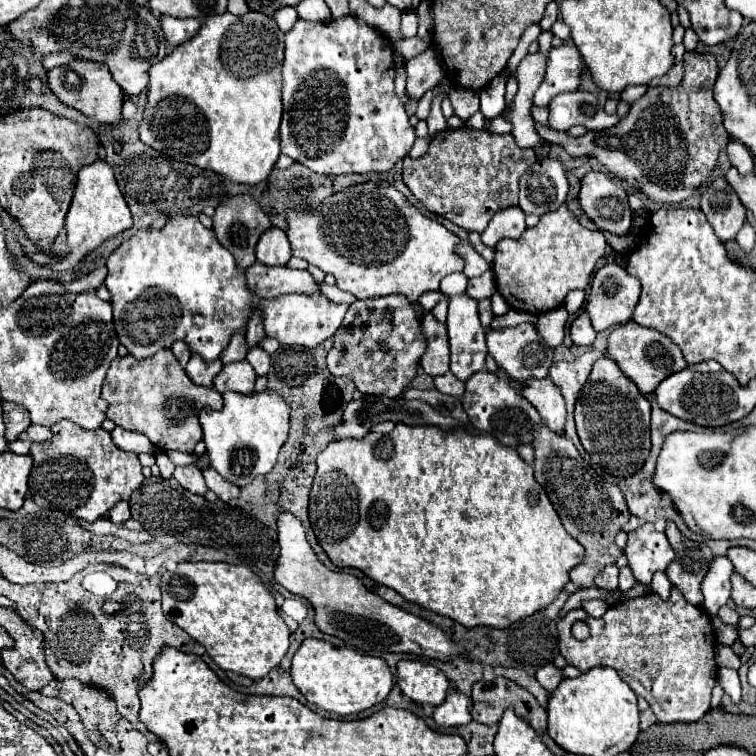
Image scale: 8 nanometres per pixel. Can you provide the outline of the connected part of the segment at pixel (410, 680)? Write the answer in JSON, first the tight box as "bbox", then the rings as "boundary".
{"bbox":[397,660,449,706],"boundary":[[[399,660],[397,686],[407,698],[417,704],[439,706],[447,696],[449,680],[433,664],[421,660]]]}

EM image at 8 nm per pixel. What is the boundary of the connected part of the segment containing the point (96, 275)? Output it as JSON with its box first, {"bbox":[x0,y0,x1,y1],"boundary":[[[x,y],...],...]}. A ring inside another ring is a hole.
{"bbox":[61,266,107,293],"boundary":[[[101,266],[101,268],[93,270],[91,274],[87,274],[85,278],[71,282],[61,282],[61,284],[63,284],[69,292],[82,293],[87,290],[97,290],[97,288],[103,284],[105,276],[107,276],[107,268],[105,268],[105,266]]]}

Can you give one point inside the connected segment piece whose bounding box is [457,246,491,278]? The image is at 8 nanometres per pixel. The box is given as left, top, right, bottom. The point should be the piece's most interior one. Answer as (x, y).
(475, 264)

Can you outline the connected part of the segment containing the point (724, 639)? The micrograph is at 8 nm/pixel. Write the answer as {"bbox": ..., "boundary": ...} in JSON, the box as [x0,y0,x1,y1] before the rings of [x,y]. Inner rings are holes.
{"bbox":[717,626,737,646],"boundary":[[[723,626],[717,630],[717,640],[725,646],[731,646],[735,638],[737,638],[737,630],[733,626]]]}

